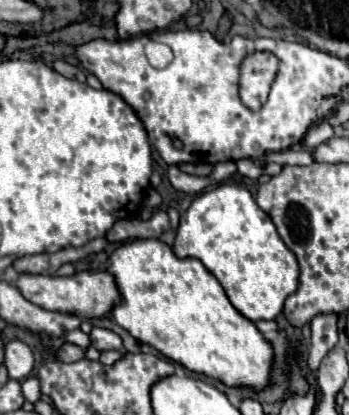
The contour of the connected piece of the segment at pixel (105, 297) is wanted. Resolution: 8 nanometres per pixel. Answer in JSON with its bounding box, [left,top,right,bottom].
[16,270,120,318]

